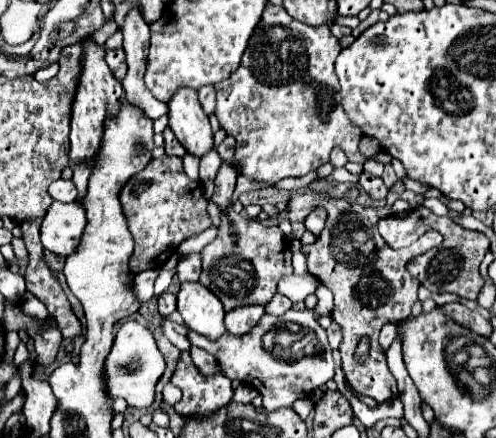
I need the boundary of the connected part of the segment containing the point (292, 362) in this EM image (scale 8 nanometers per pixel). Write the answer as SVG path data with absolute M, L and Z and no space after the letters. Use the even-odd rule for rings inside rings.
M291 308L283 316L263 314L251 332L241 336L225 334L219 338L219 342L211 342L191 330L187 332L187 338L191 344L217 356L217 362L231 380L241 380L243 384L251 384L257 392L261 392L265 410L277 410L291 406L299 398L307 398L335 374L327 332L321 328L311 310L299 312Z

